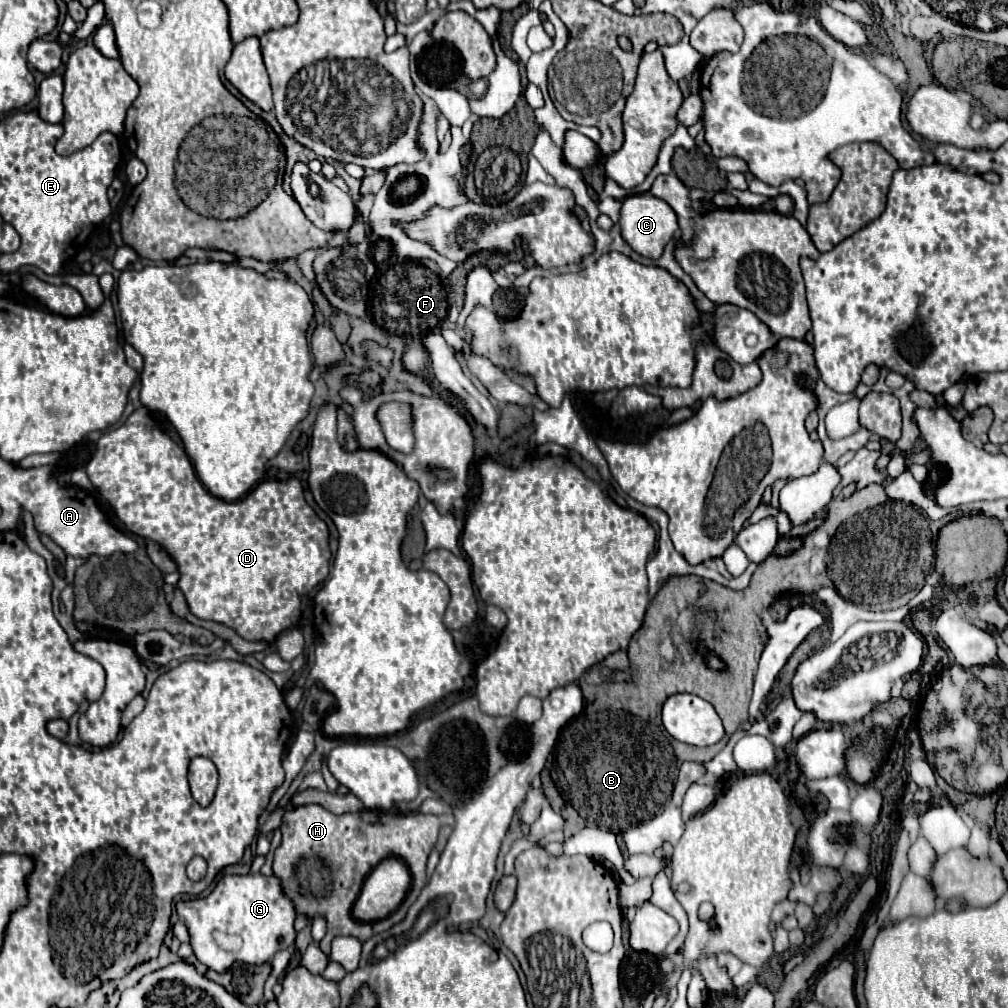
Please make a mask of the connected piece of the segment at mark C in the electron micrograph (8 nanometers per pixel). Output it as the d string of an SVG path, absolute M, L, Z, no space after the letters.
M642 193L642 195L634 195L634 197L624 199L622 211L620 211L620 227L622 227L622 237L626 239L626 243L638 255L648 257L648 259L658 259L662 255L666 243L680 229L674 209L666 201L662 201L650 193Z

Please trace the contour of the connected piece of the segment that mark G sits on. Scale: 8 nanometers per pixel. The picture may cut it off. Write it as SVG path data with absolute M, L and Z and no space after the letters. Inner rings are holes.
M248 873L248 875L224 875L209 895L190 899L190 901L178 901L176 911L188 927L190 947L192 947L196 959L214 971L228 971L232 967L232 963L236 963L236 961L248 963L248 965L268 963L276 951L290 947L296 939L296 931L294 931L296 907L286 897L286 893L282 891L282 881L276 875L272 875L272 877L266 877L262 873L258 873L258 875L252 875L252 873ZM230 939L238 939L240 945L236 949L228 949L226 943Z

